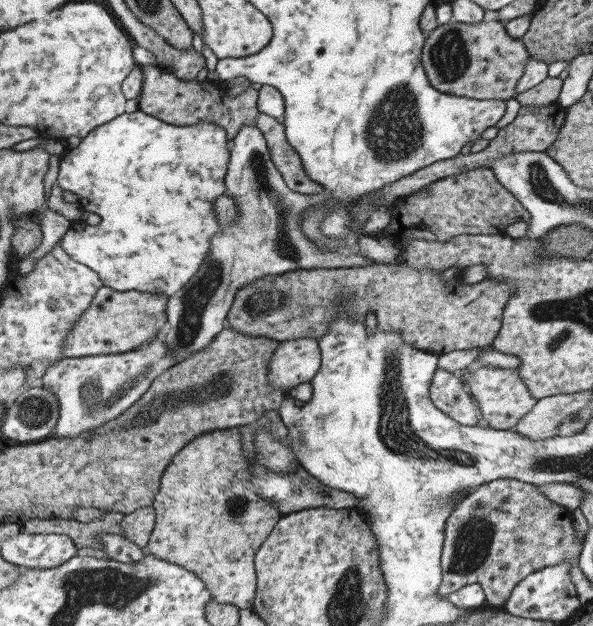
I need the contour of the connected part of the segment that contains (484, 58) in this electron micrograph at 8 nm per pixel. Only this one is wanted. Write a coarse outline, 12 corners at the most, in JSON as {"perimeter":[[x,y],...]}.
{"perimeter":[[498,20],[450,21],[424,40],[440,93],[510,99],[529,53]]}

